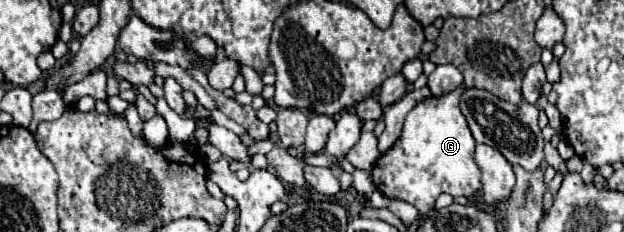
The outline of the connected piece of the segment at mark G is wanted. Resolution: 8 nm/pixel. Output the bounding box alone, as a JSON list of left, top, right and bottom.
[371,87,481,213]

